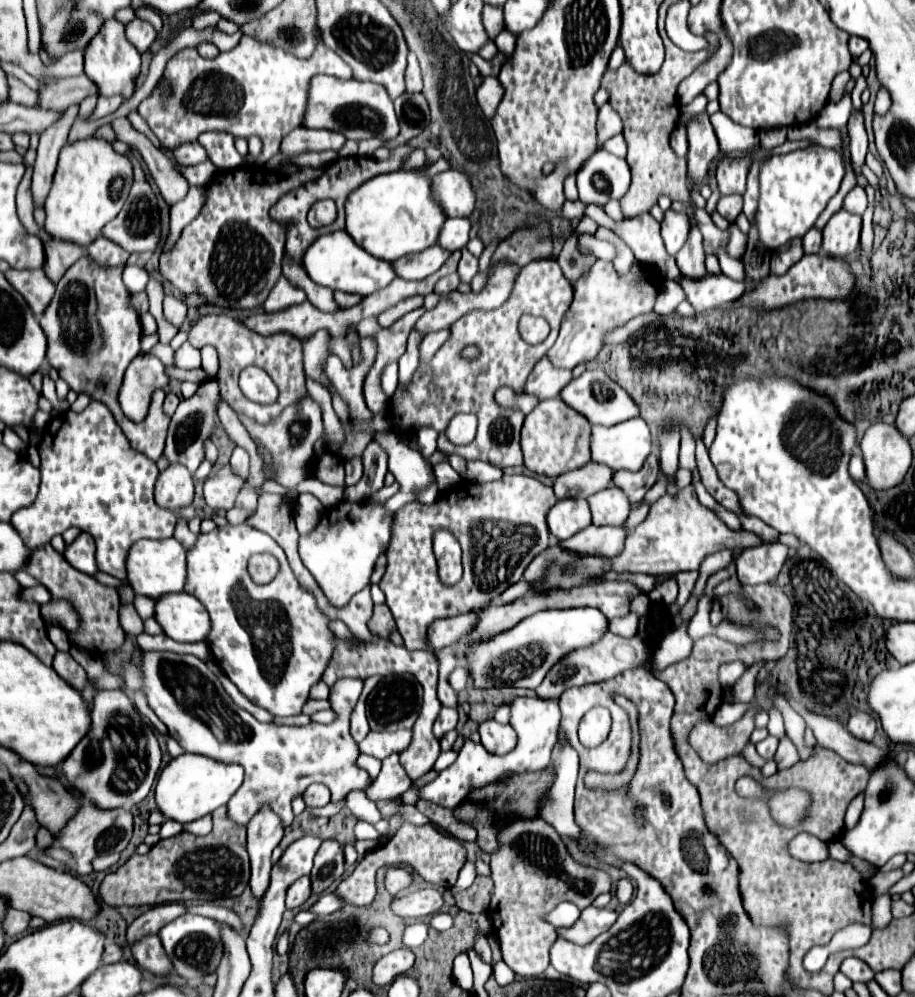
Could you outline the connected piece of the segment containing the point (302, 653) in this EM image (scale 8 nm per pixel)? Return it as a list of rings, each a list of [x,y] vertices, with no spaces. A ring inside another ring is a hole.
[[[246,524],[214,528],[210,534],[200,534],[198,542],[188,550],[188,580],[184,592],[196,596],[206,606],[212,620],[212,630],[208,634],[210,650],[216,664],[240,688],[240,692],[246,694],[250,702],[256,702],[258,706],[270,710],[274,716],[300,714],[310,686],[320,680],[332,658],[336,636],[328,626],[330,618],[316,606],[314,594],[310,590],[304,590],[292,574],[284,550],[280,550],[280,546],[268,534]],[[260,552],[274,554],[280,562],[278,576],[264,586],[256,584],[248,574],[250,556]]]

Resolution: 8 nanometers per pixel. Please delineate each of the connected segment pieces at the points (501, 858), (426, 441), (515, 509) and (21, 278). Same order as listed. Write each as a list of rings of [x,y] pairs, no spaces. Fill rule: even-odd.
[[[542,818],[508,824],[498,834],[498,844],[500,848],[492,852],[490,862],[494,892],[488,912],[500,940],[502,958],[518,976],[540,976],[550,964],[548,950],[556,940],[556,930],[550,924],[546,926],[540,916],[562,900],[578,900],[574,904],[584,910],[582,902],[592,904],[596,896],[612,890],[612,878],[604,870],[578,864],[556,830]]]
[[[422,426],[418,430],[418,444],[420,444],[420,454],[428,460],[436,452],[436,438],[438,432],[432,426]]]
[[[504,476],[498,482],[490,484],[474,484],[460,482],[446,494],[442,494],[434,504],[426,506],[420,502],[408,504],[396,512],[396,524],[392,542],[388,546],[388,568],[380,580],[380,588],[386,594],[386,606],[394,614],[398,624],[398,632],[404,638],[404,646],[408,650],[428,650],[427,629],[434,620],[448,618],[456,614],[468,614],[468,610],[484,608],[490,602],[496,602],[498,596],[512,584],[522,580],[524,568],[530,564],[534,556],[548,548],[550,530],[546,526],[548,510],[558,502],[552,488],[528,476]],[[436,528],[448,528],[462,546],[462,566],[464,576],[456,586],[442,586],[438,580],[436,558],[432,552],[432,534]]]
[[[10,268],[6,272],[8,282],[26,298],[36,318],[44,312],[44,308],[50,304],[54,294],[54,284],[46,278],[44,270],[16,270]]]

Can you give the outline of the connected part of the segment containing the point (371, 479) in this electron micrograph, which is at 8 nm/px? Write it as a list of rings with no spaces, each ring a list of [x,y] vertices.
[[[372,440],[366,446],[366,450],[362,452],[362,464],[364,473],[361,480],[344,490],[344,500],[346,501],[361,502],[384,486],[384,476],[388,472],[388,454],[380,446],[380,442]]]

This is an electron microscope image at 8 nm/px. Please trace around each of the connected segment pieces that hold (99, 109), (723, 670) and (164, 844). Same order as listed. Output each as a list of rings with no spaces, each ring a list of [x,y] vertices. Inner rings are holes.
[[[100,96],[98,98],[98,104],[96,104],[96,108],[94,108],[94,112],[90,114],[88,120],[94,122],[94,120],[100,120],[100,118],[104,118],[108,114],[114,114],[120,108],[120,104],[122,104],[122,98],[120,96],[112,96],[112,98]]]
[[[741,661],[728,662],[728,664],[722,664],[720,670],[718,670],[718,678],[720,678],[720,684],[722,688],[730,688],[740,676],[744,673],[745,666]]]
[[[228,808],[214,812],[214,830],[206,836],[182,832],[160,840],[148,854],[132,854],[116,872],[110,872],[100,886],[100,898],[110,906],[158,906],[184,900],[234,898],[244,892],[250,878],[246,854],[246,826],[228,818]]]

